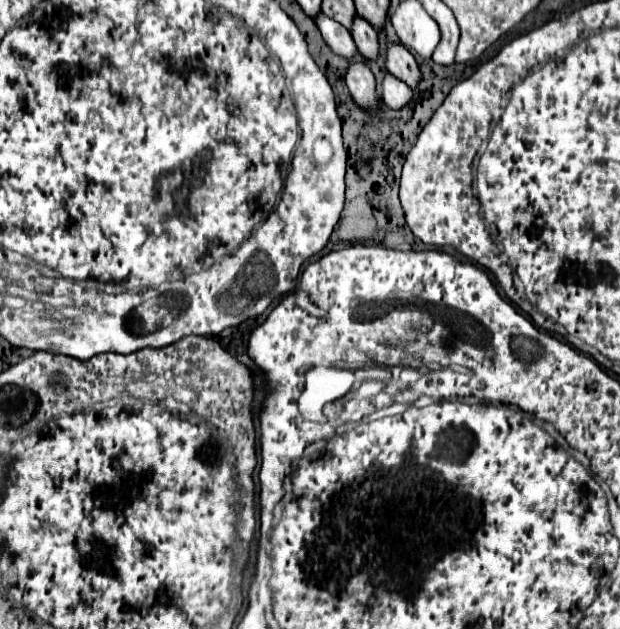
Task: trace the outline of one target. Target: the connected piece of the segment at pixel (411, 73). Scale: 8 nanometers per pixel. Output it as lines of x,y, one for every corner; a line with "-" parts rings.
388,45
386,69
412,89
416,89
418,83
422,81
422,73
418,69
414,55
410,55
410,51
402,45

